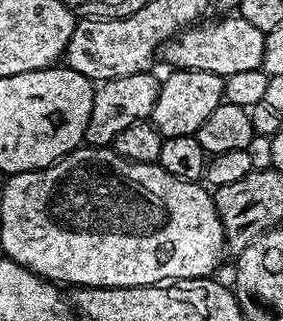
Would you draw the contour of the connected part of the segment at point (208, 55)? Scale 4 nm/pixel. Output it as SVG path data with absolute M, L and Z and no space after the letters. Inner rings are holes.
M223 16L216 26L206 22L188 26L182 34L170 38L163 45L161 58L164 58L171 68L213 72L220 74L225 80L233 76L233 72L250 72L262 67L267 36L261 32L261 28L256 28L238 16Z

